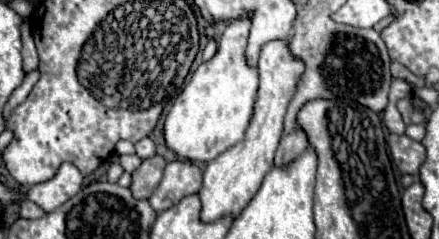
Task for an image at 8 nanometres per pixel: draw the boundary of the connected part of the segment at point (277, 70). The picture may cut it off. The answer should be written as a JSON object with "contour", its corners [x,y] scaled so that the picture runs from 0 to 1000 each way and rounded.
{"contour":[[[620,167],[592,209],[588,293],[592,293],[592,368],[579,435],[579,485],[560,544],[556,594],[542,594],[524,628],[510,628],[465,711],[465,762],[456,787],[465,929],[483,929],[510,895],[542,904],[551,870],[592,795],[606,720],[620,703],[624,636],[633,619],[647,544],[651,444],[661,435],[670,377],[679,377],[679,326],[688,326],[688,259],[679,259],[679,243],[661,226],[656,167]]]}

